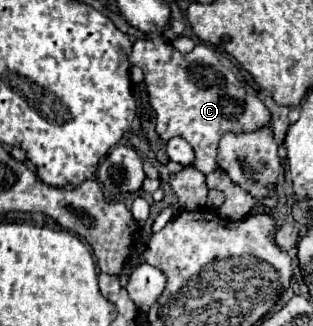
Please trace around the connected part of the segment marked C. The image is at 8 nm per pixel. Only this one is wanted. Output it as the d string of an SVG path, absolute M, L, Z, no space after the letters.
M152 36L152 38L142 38L136 40L132 46L130 62L144 72L144 82L150 98L150 106L156 112L156 132L162 140L168 140L172 136L182 136L196 152L194 166L210 174L216 170L216 148L218 140L226 130L234 132L244 132L252 128L260 128L264 124L270 124L270 112L268 108L258 100L256 90L250 86L238 82L234 74L234 64L228 60L228 56L214 46L208 44L198 44L190 54L180 54L174 50L168 42L162 40L162 36Z

